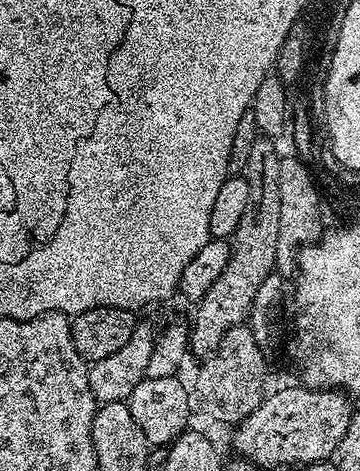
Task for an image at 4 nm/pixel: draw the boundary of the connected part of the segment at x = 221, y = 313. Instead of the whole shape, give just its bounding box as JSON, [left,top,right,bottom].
[190,136,281,359]

